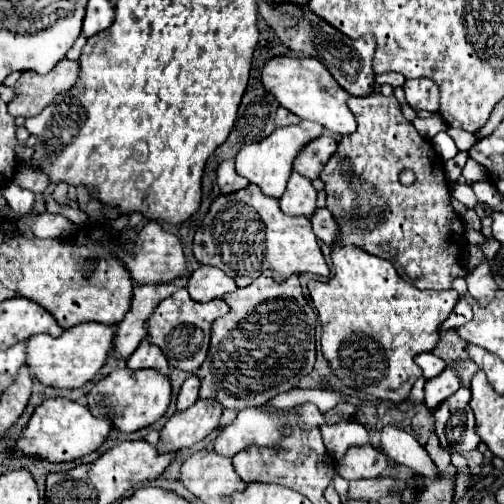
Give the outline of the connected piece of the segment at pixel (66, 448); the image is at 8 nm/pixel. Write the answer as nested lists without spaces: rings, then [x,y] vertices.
[[[48,398],[32,414],[30,422],[16,438],[12,452],[16,456],[32,456],[48,462],[72,462],[94,450],[106,440],[112,424],[106,418],[94,418],[84,404],[68,398]]]

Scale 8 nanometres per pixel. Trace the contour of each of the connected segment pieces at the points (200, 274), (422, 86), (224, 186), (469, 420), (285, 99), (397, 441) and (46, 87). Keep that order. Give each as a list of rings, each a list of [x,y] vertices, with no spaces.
[[[202,266],[192,272],[186,290],[196,302],[210,302],[214,298],[222,298],[222,294],[236,290],[236,284],[222,270],[216,270],[214,266]]]
[[[420,78],[420,80],[406,80],[404,82],[404,94],[406,94],[406,104],[412,110],[428,110],[428,112],[436,112],[438,110],[438,90],[436,84],[428,78]]]
[[[226,160],[218,166],[218,188],[220,188],[220,194],[232,194],[232,192],[238,192],[242,188],[248,186],[248,180],[246,178],[240,178],[234,170],[234,160]]]
[[[462,386],[434,412],[440,446],[450,454],[470,452],[480,444],[480,438],[474,428],[474,414],[470,410],[470,398],[470,390]]]
[[[274,56],[262,68],[262,86],[270,92],[280,106],[300,116],[302,120],[320,122],[326,130],[346,136],[356,130],[356,120],[346,106],[348,92],[340,88],[340,84],[332,78],[332,74],[324,68],[324,64],[316,58],[292,58],[292,56]]]
[[[386,426],[382,430],[382,448],[386,456],[390,456],[396,464],[404,464],[416,474],[434,480],[438,476],[438,468],[430,460],[428,452],[416,442],[416,438],[396,426]]]
[[[60,60],[48,74],[22,72],[20,80],[14,84],[14,100],[8,102],[8,112],[18,118],[28,118],[40,114],[60,92],[76,84],[78,62]]]

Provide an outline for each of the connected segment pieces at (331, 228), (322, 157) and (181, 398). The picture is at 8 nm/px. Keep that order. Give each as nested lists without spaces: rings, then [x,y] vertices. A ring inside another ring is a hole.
[[[318,208],[318,210],[312,214],[310,222],[312,222],[312,230],[314,230],[314,234],[318,236],[318,240],[330,246],[330,244],[334,242],[334,238],[336,238],[336,232],[338,232],[336,220],[332,218],[330,210],[328,210],[328,208]]]
[[[322,134],[314,140],[310,140],[296,156],[296,160],[292,162],[292,168],[306,176],[308,180],[316,180],[320,170],[324,168],[324,162],[328,162],[328,158],[336,152],[336,138],[330,134]]]
[[[190,376],[190,378],[182,384],[182,388],[180,388],[180,392],[178,392],[178,400],[176,400],[178,410],[190,408],[190,406],[198,400],[198,390],[200,390],[200,380],[198,380],[196,376]]]

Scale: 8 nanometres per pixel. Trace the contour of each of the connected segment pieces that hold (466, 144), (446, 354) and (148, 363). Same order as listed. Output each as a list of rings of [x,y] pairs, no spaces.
[[[448,128],[448,134],[450,134],[450,138],[456,142],[458,150],[470,150],[470,148],[472,148],[472,146],[478,142],[474,134],[470,134],[470,132],[464,132],[464,130]]]
[[[441,330],[440,342],[432,350],[438,358],[450,362],[450,368],[454,368],[454,362],[458,360],[468,360],[467,348],[468,343],[460,338],[456,330]]]
[[[148,340],[140,342],[136,352],[128,358],[128,368],[130,370],[140,370],[140,368],[154,368],[156,372],[168,376],[170,374],[170,364],[164,358],[162,350],[158,346],[152,346]]]

